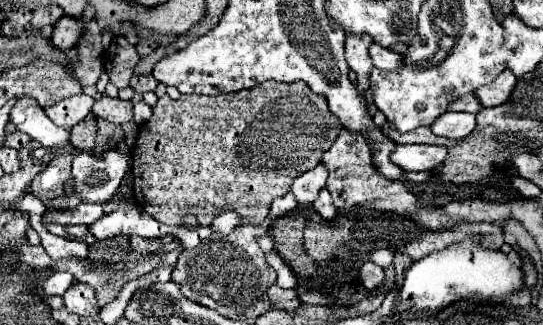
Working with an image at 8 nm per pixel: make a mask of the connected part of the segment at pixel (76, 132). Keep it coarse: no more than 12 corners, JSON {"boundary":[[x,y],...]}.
{"boundary":[[86,115],[70,131],[70,143],[90,151],[96,141],[96,115]]}

